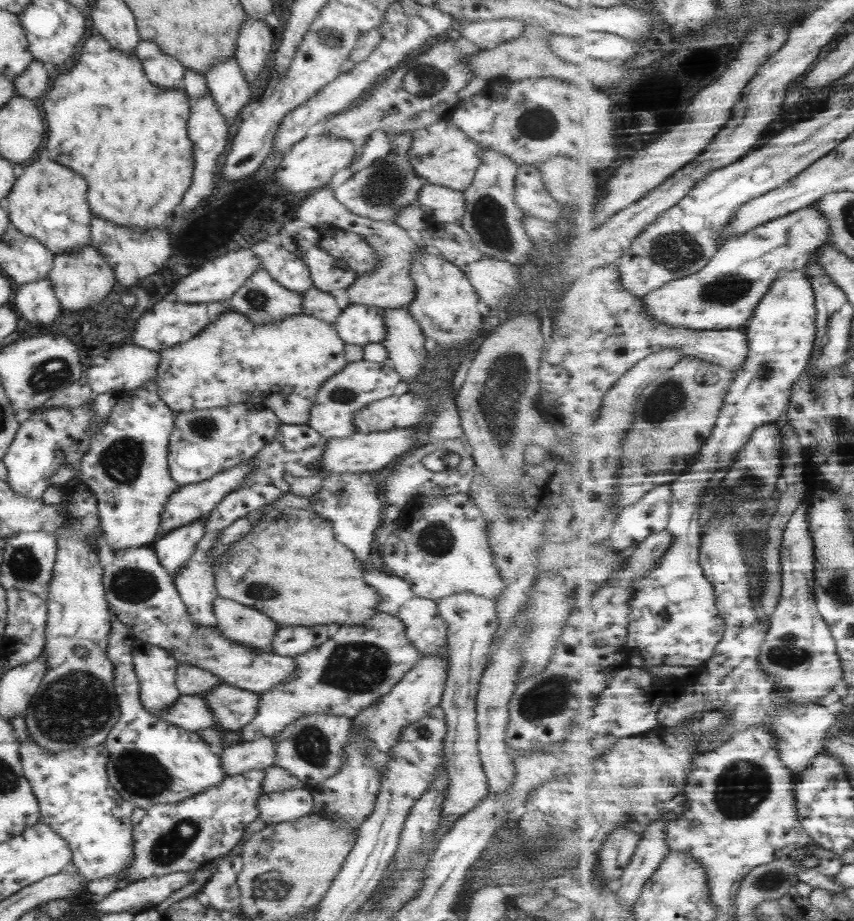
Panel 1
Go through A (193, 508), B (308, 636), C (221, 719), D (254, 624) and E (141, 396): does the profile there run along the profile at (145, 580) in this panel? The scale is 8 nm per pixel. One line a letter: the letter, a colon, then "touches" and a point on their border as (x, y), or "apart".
A: apart
B: touches (281, 655)
C: touches (239, 687)
D: touches (239, 643)
E: touches (131, 546)

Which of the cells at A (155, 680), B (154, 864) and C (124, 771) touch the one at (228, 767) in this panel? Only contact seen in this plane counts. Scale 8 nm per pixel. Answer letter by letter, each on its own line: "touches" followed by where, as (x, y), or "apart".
A: apart
B: touches (242, 772)
C: touches (221, 765)

